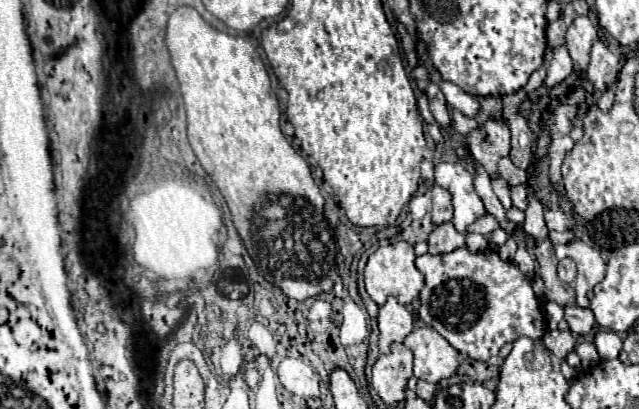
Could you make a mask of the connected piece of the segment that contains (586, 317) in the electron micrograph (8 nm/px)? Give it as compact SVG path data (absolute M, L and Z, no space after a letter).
M564 306L564 320L574 334L588 334L594 328L592 310L584 310L580 306Z

